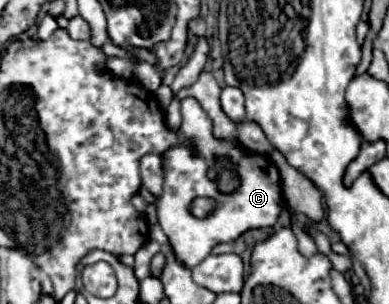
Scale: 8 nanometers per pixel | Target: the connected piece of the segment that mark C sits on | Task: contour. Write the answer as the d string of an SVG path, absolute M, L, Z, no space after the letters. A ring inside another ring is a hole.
M187 97L181 101L181 115L183 123L179 127L181 145L171 147L167 153L163 153L163 171L165 171L165 189L163 195L157 199L157 219L163 229L163 233L169 239L169 245L177 259L185 263L185 267L193 269L197 263L201 263L211 249L217 243L229 243L237 239L247 229L257 227L271 227L275 219L279 217L283 205L281 205L281 181L277 169L271 165L267 155L251 155L249 151L241 149L235 143L219 141L211 135L211 119L201 109L197 99ZM191 147L199 149L199 155L191 155ZM217 157L227 157L239 175L239 185L233 193L221 193L217 189L217 183L207 177L207 171L215 165ZM205 195L213 197L219 207L213 215L207 219L197 219L191 215L189 205L195 197Z

